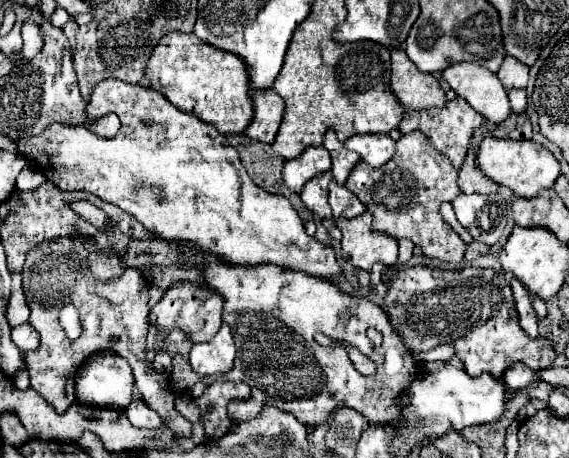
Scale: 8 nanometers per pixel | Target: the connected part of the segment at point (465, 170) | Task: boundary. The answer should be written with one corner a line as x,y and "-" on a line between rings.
475,130
473,138
471,138
471,144
469,144
469,152
467,152
467,158
459,170
459,178
457,178
457,184
459,188
465,192
465,194
473,194
473,192
479,192
479,194
491,194
491,192
497,192
499,190
499,184
495,184
493,180
489,180
487,176
483,176
483,172
479,170
479,164
477,164
477,148
479,148
479,142
481,142
481,132

